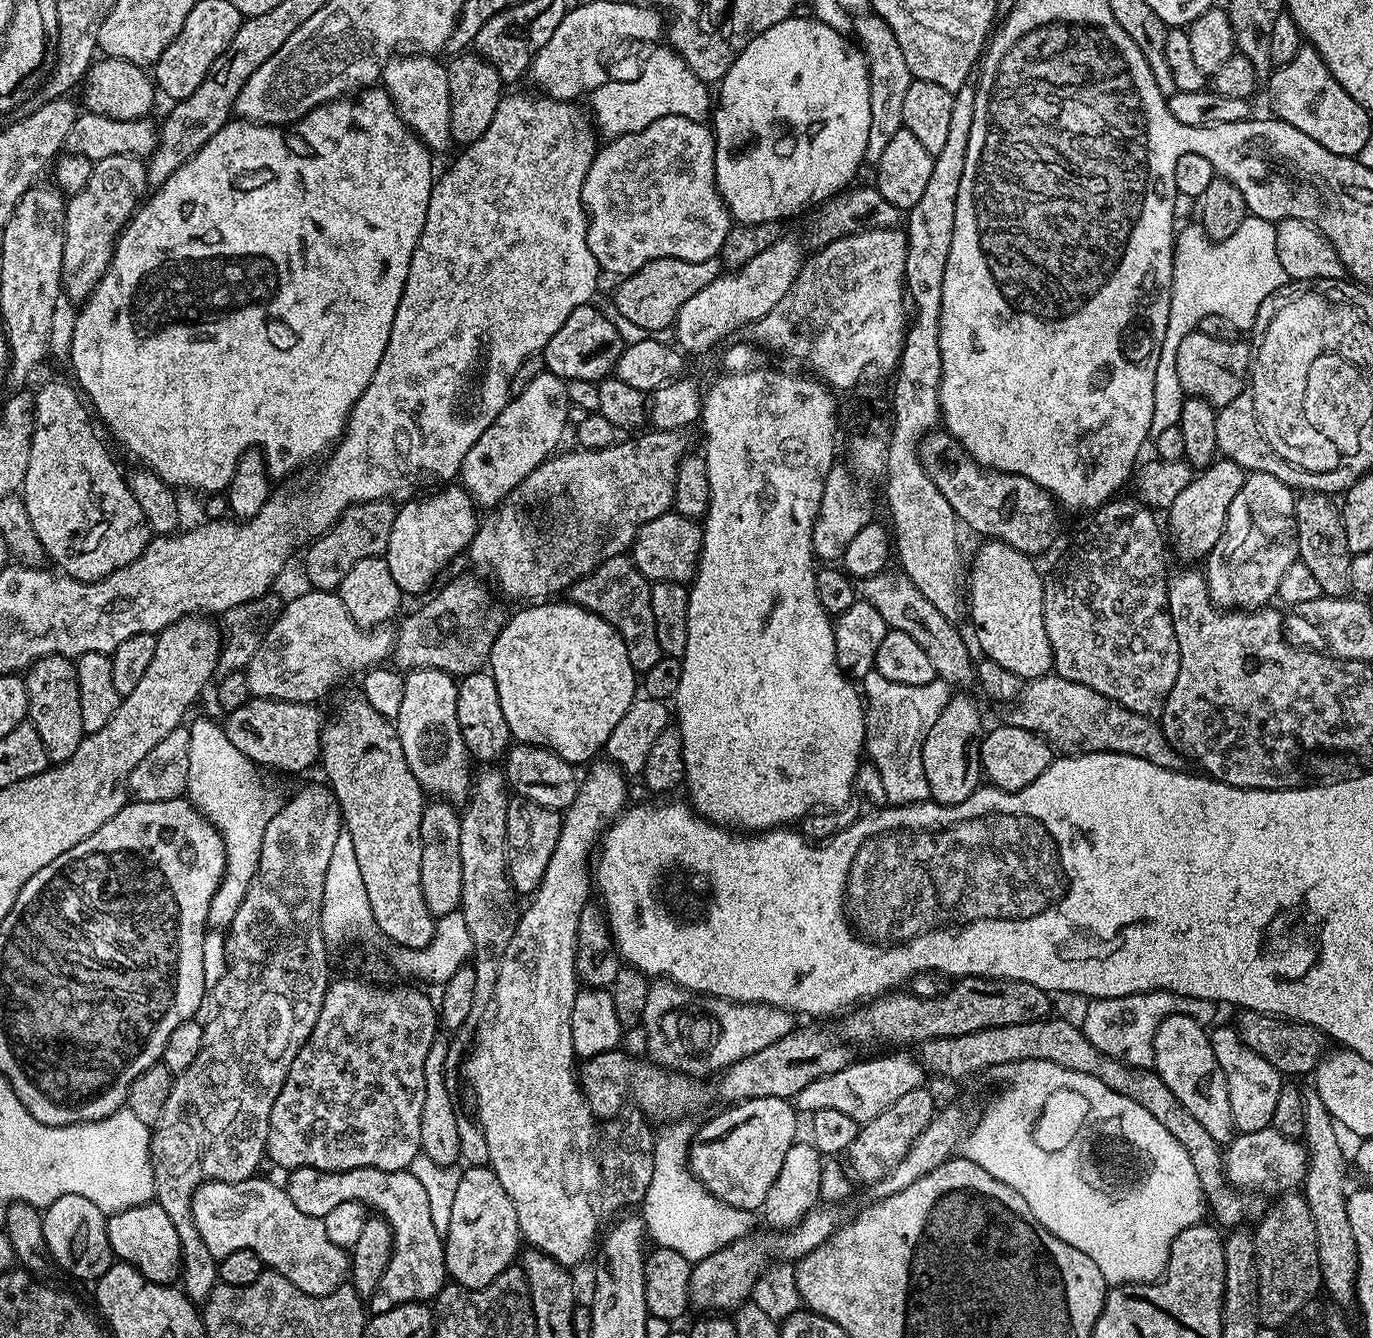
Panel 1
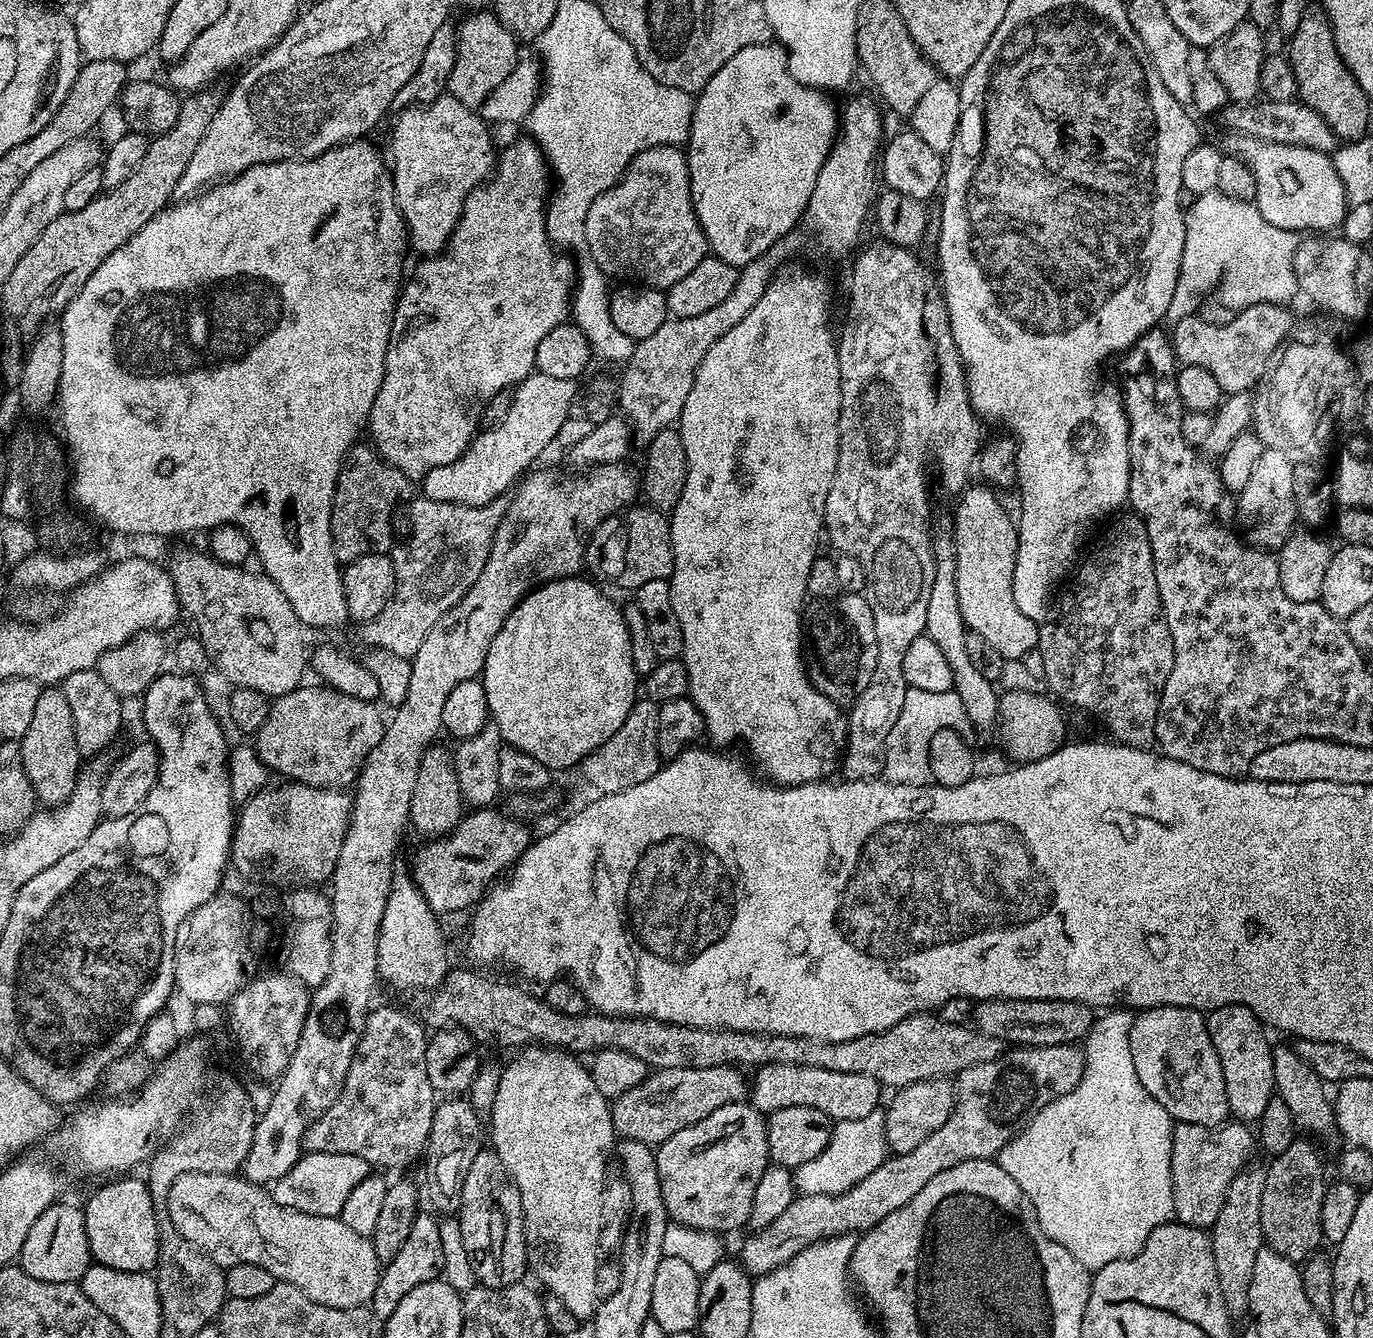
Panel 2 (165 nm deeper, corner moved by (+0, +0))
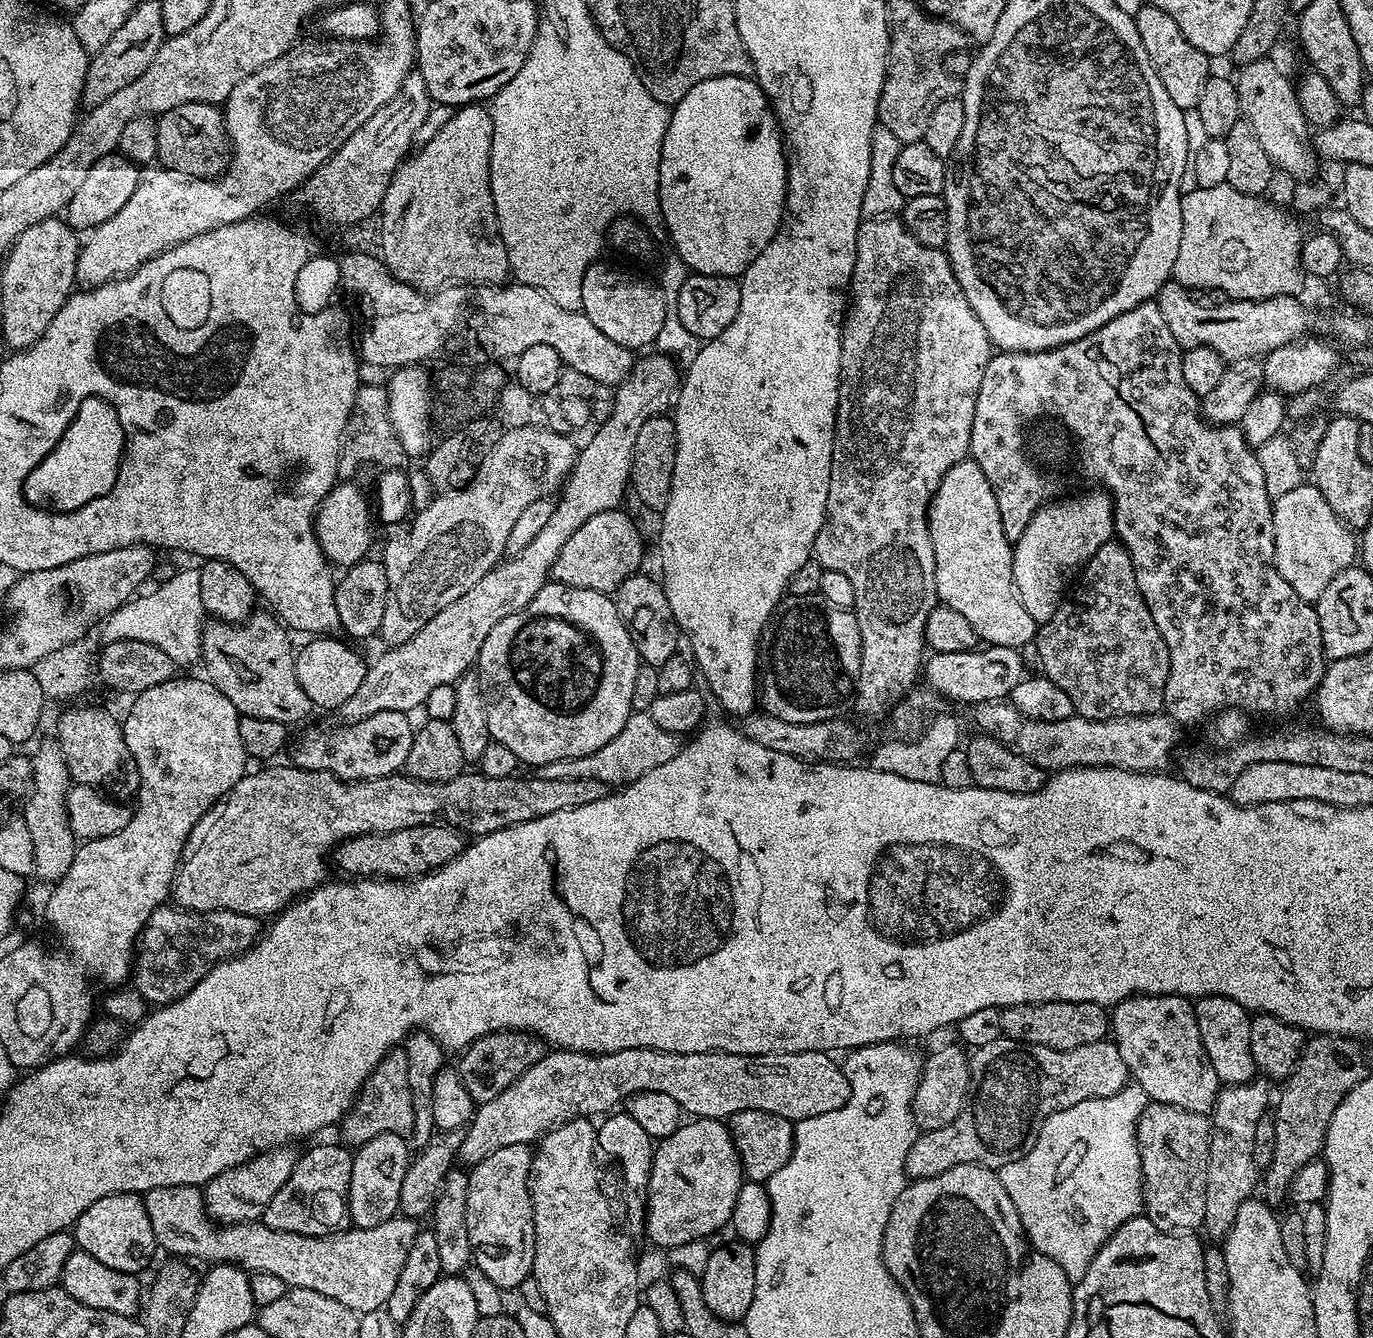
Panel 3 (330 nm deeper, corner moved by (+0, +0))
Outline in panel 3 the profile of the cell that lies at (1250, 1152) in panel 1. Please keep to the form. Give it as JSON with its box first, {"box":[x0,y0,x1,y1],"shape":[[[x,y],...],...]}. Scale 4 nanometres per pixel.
{"box":[1136,1102,1210,1234],"shape":[[[1155,1102],[1144,1107],[1136,1124],[1136,1145],[1140,1151],[1140,1169],[1144,1179],[1143,1211],[1158,1230],[1192,1234],[1203,1225],[1209,1135],[1210,1120],[1203,1112]]]}

